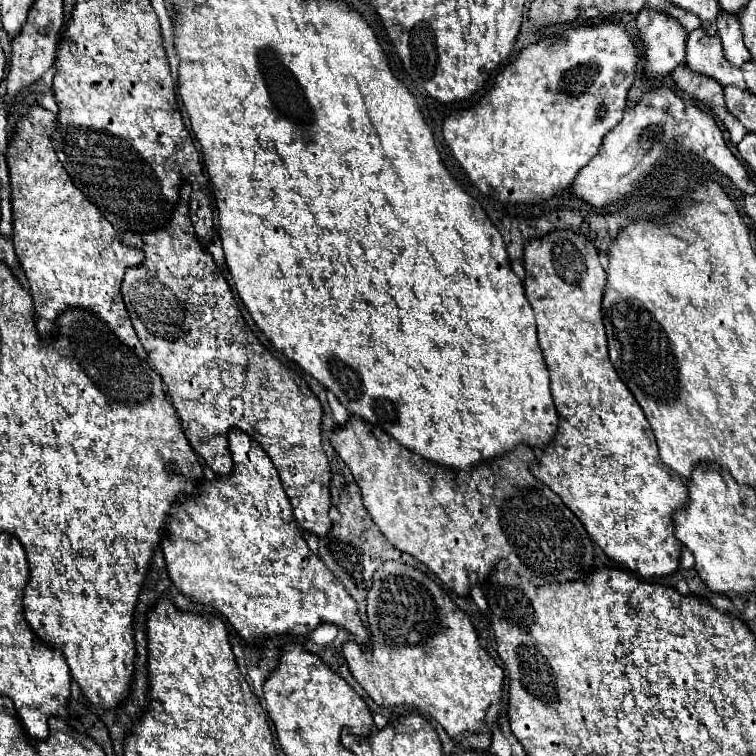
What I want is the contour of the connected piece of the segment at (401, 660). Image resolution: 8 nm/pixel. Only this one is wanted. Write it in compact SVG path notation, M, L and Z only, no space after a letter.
M385 561L373 575L373 585L367 593L367 615L371 627L369 645L345 641L343 655L353 677L371 699L383 707L413 707L419 713L433 717L457 743L465 741L473 751L487 751L491 741L489 733L497 727L499 717L503 669L479 645L479 637L469 617L427 573L397 561Z

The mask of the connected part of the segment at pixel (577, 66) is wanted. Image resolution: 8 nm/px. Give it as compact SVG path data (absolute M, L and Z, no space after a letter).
M605 21L599 25L577 25L577 27L567 27L561 31L561 35L551 35L545 39L539 39L535 45L525 47L519 51L517 59L511 61L509 65L505 65L497 77L495 77L495 85L493 89L489 89L477 105L469 107L469 109L459 109L455 113L451 113L445 123L443 123L443 137L451 149L451 153L455 155L455 159L461 163L461 167L465 169L465 173L469 175L469 179L481 189L481 193L499 199L501 203L539 203L549 199L555 191L567 189L573 179L577 177L579 169L585 167L591 157L599 151L603 137L621 121L623 117L623 109L625 109L625 101L627 101L627 91L631 89L633 81L635 81L635 71L637 71L637 61L639 61L639 51L635 41L631 39L631 35L627 33L625 25L621 21Z

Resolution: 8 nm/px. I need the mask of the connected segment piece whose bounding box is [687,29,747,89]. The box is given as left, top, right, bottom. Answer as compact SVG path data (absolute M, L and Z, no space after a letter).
M697 29L687 37L687 67L695 73L717 79L723 87L735 85L739 89L747 89L741 69L725 61L721 39L717 35L709 37L703 29Z

